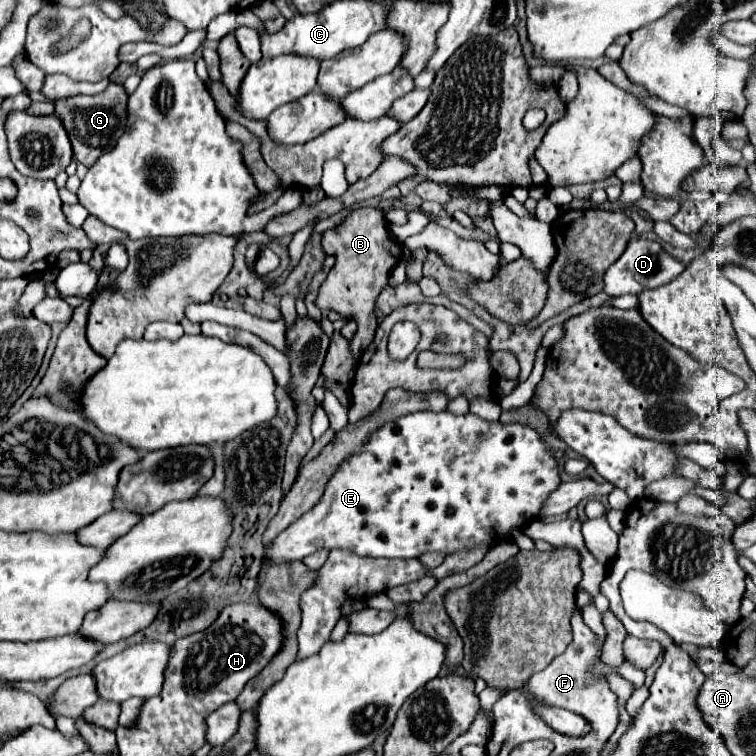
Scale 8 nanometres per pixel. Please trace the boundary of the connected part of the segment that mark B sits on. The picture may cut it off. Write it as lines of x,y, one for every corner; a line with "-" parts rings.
357,208
333,230
323,232
321,246
327,256
335,256
335,264
321,284
317,306
321,310
333,308
341,316
349,316
357,322
357,334
351,340
351,352
361,356
363,350
371,344
377,330
375,318
375,300
379,292
389,284
391,270
403,258
403,246
387,234
387,220
379,208

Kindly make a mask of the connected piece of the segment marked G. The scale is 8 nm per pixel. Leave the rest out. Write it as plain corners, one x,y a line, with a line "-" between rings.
111,82
103,92
95,96
73,96
69,100
61,100
55,106
55,112
63,120
63,126
73,144
73,156
83,166
91,168
97,158
115,148
115,142
123,136
127,128
127,98
129,96
125,88
121,84

